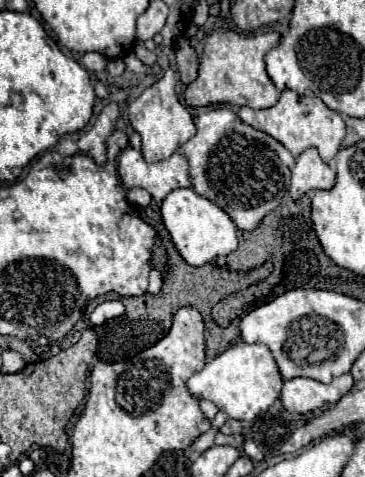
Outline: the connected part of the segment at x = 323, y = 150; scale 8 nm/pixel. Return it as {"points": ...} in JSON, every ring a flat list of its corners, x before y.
{"points":[[291,89,283,91,277,105,255,111,249,107,239,107,237,115,241,121,247,125,253,125,255,129,261,129,263,133,269,133,273,139,277,139,283,147,291,151,293,157,299,157,307,147,317,147,319,155,325,163,329,163,335,153,341,149,341,141,345,137,345,123,337,111,331,111,319,97,309,97,309,95,299,95]]}

